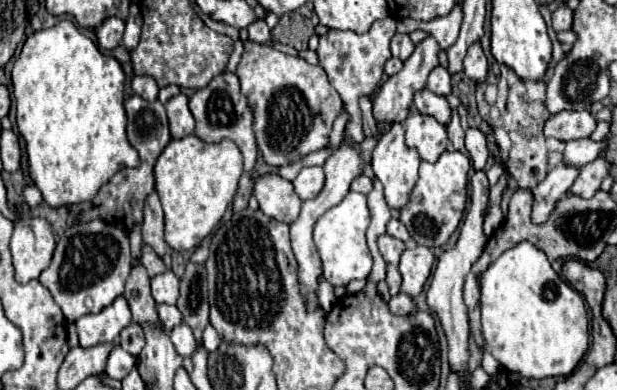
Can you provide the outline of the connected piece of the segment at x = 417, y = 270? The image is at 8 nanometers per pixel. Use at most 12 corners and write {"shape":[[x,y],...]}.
{"shape":[[427,247],[405,249],[401,291],[417,297],[435,257]]}

